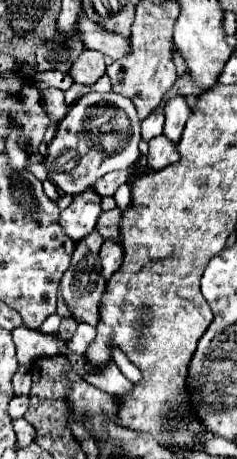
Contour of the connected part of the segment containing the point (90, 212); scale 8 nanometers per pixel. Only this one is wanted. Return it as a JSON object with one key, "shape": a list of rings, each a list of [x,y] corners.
{"shape":[[[87,189],[85,193],[73,197],[71,205],[61,211],[61,229],[65,229],[65,235],[71,241],[81,241],[81,237],[87,237],[95,229],[97,217],[101,213],[99,203],[101,197],[93,193],[93,189]]]}

